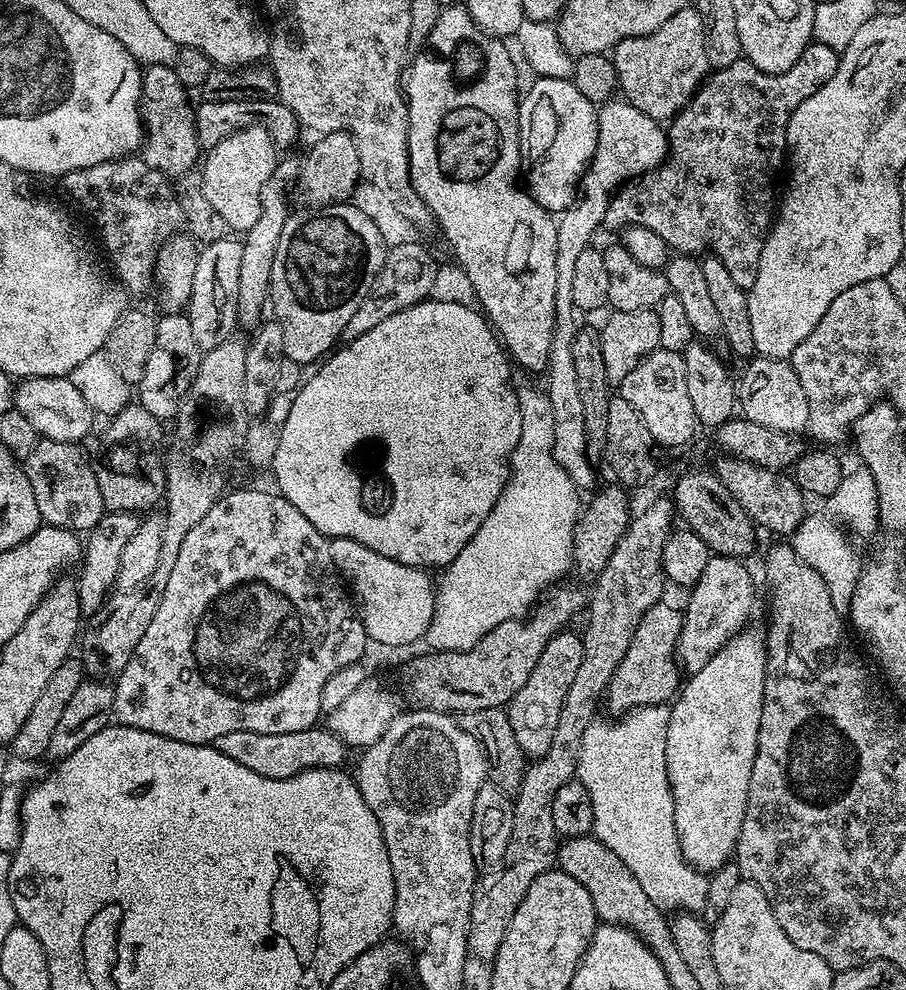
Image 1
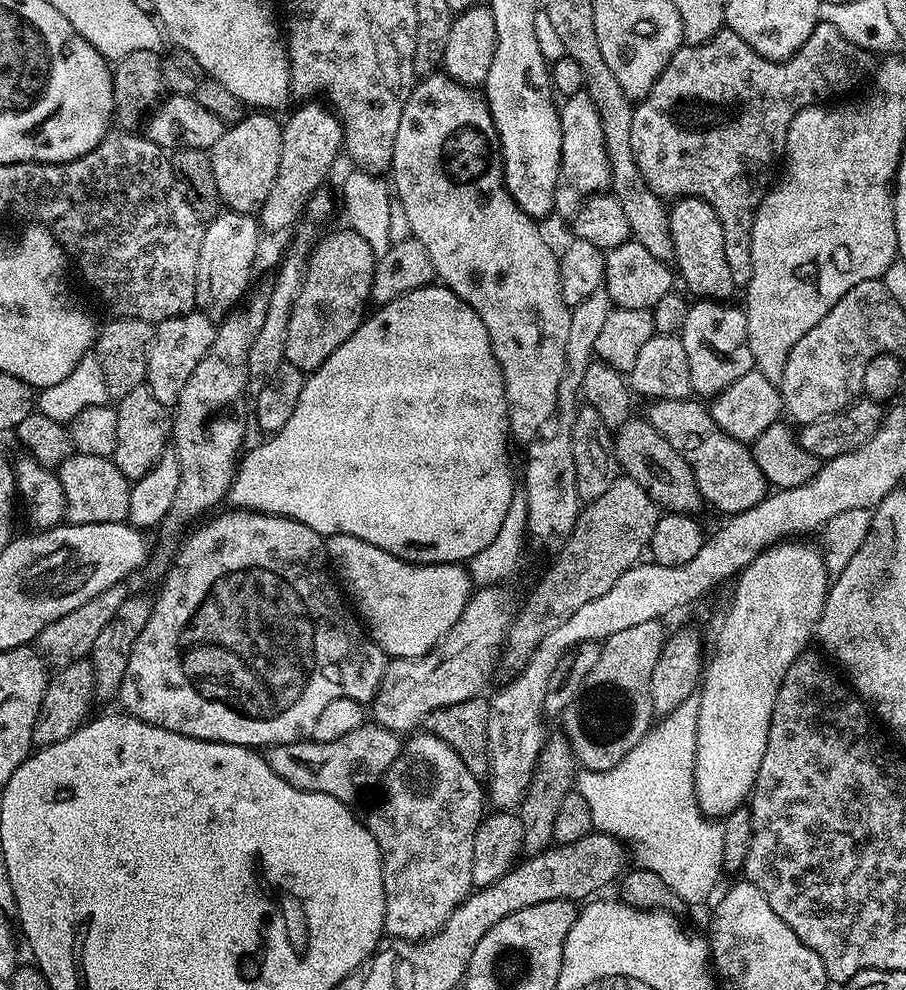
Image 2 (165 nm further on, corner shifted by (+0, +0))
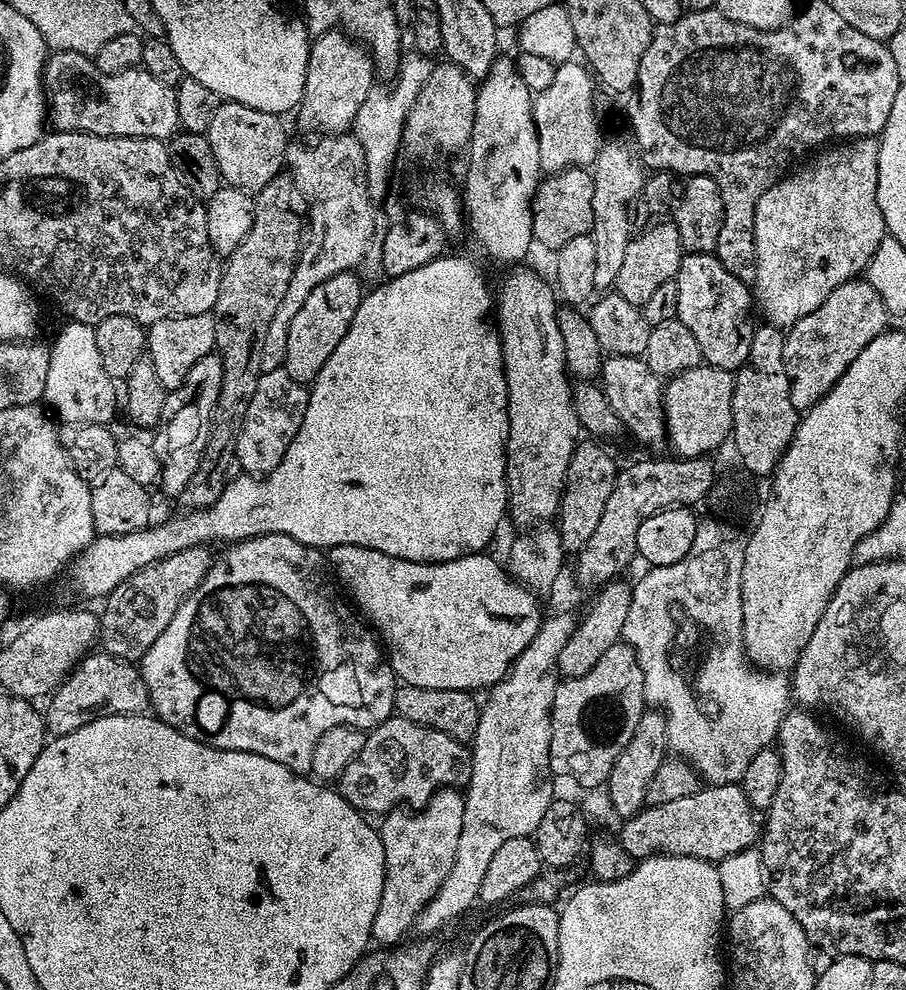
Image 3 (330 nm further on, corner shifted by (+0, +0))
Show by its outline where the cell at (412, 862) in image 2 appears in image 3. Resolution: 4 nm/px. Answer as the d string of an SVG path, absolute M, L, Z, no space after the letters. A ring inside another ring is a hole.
M441 788L430 802L419 810L393 810L378 824L382 850L386 854L382 902L374 914L372 940L380 946L392 946L407 928L411 929L427 906L438 886L446 882L450 866L454 866L454 853L458 850L458 837L462 835L464 797L455 788Z

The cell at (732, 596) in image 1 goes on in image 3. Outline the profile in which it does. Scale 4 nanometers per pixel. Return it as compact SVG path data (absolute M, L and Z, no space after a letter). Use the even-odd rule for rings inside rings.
M646 710L642 714L638 726L634 726L634 738L630 738L626 750L622 750L622 754L618 754L618 762L614 762L614 770L610 770L608 775L606 785L608 800L620 818L633 816L634 813L645 807L646 801L649 799L647 796L650 796L652 792L654 778L665 762L667 748L668 722L664 719L664 713L659 710Z

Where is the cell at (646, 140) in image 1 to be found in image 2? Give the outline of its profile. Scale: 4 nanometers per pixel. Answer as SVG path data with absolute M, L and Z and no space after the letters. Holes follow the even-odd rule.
M587 92L567 97L559 105L558 111L562 130L562 154L554 208L565 218L571 218L589 196L603 193L611 185L610 158L606 154L606 138L602 138L602 120L598 118L598 110L594 110L594 102Z

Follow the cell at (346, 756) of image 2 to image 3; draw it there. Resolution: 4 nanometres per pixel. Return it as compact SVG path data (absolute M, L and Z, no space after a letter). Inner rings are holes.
M393 714L365 735L362 754L338 777L338 791L347 804L365 814L387 814L399 809L403 800L409 809L419 810L441 788L467 785L471 773L472 754L467 743Z

